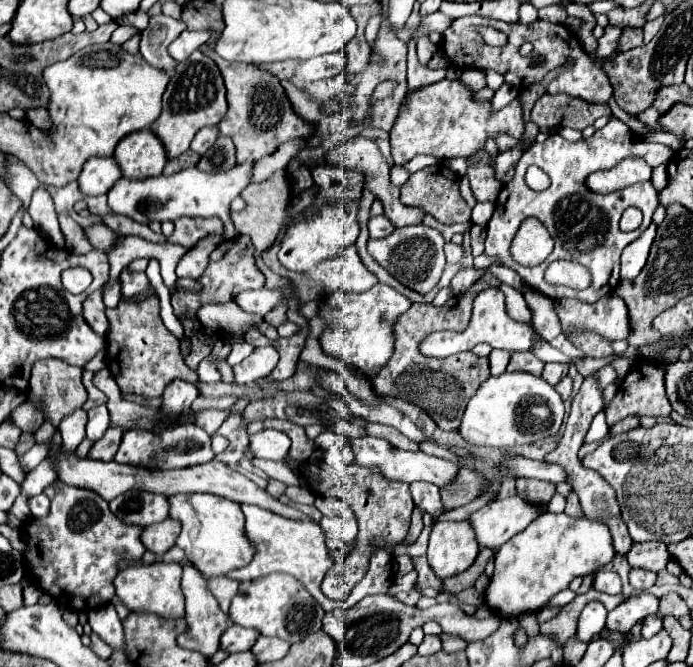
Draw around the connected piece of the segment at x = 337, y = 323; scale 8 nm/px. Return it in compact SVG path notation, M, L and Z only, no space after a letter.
M385 283L373 285L363 293L345 291L325 291L319 315L325 319L327 327L319 337L325 355L345 361L361 377L373 379L379 369L387 365L395 349L395 321L411 307L411 301L401 293L393 291Z

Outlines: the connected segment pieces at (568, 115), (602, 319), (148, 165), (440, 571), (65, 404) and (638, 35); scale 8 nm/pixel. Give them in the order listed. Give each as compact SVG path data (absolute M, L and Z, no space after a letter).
M541 95L531 111L531 121L539 127L573 127L573 129L585 129L595 123L601 115L611 115L611 109L607 103L587 103L581 99L573 99L569 95Z
M615 293L611 297L601 297L597 303L579 301L577 305L567 305L565 301L559 301L555 309L563 329L589 329L611 341L627 339L631 335L627 305Z
M143 129L137 133L129 133L119 141L115 159L123 171L123 177L147 179L163 171L167 163L167 151L161 139L151 129Z
M439 521L429 535L427 559L439 579L463 573L479 553L469 521Z
M43 359L43 361L37 361L31 369L31 395L29 399L39 399L39 401L45 401L45 419L51 421L56 427L59 426L63 417L70 415L75 411L77 405L83 405L85 397L87 397L87 391L81 383L81 373L83 369L81 367L75 367L75 365L69 365L61 359Z
M627 27L623 29L623 37L621 37L621 47L619 51L625 51L625 49L633 49L637 45L643 43L643 29L633 29L633 27Z

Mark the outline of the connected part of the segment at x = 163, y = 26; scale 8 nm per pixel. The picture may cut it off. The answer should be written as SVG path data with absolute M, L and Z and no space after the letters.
M167 15L151 17L149 25L141 31L141 45L139 45L141 55L151 65L157 65L167 73L173 73L175 61L167 53L167 47L183 29L185 29L185 23L173 17L167 17Z

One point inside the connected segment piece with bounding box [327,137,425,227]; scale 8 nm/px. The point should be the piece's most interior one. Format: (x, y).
(360, 153)

